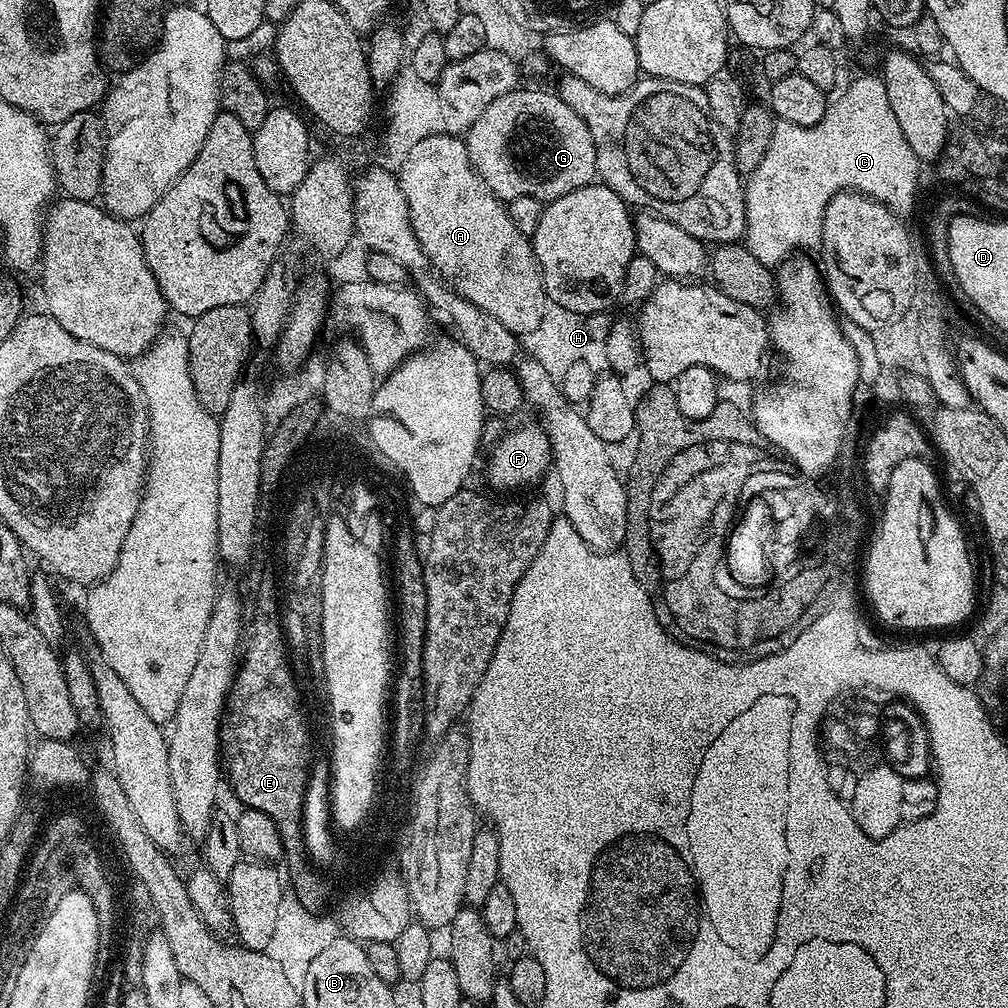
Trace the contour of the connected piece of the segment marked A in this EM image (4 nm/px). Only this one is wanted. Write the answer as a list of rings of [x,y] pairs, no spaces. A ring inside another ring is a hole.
[[[437,134],[422,139],[411,147],[398,173],[402,194],[408,203],[408,217],[420,248],[428,255],[429,265],[449,288],[474,306],[502,322],[516,337],[531,334],[542,322],[546,307],[544,283],[532,241],[510,222],[505,201],[492,195],[491,190],[472,168],[463,139],[456,134]]]

